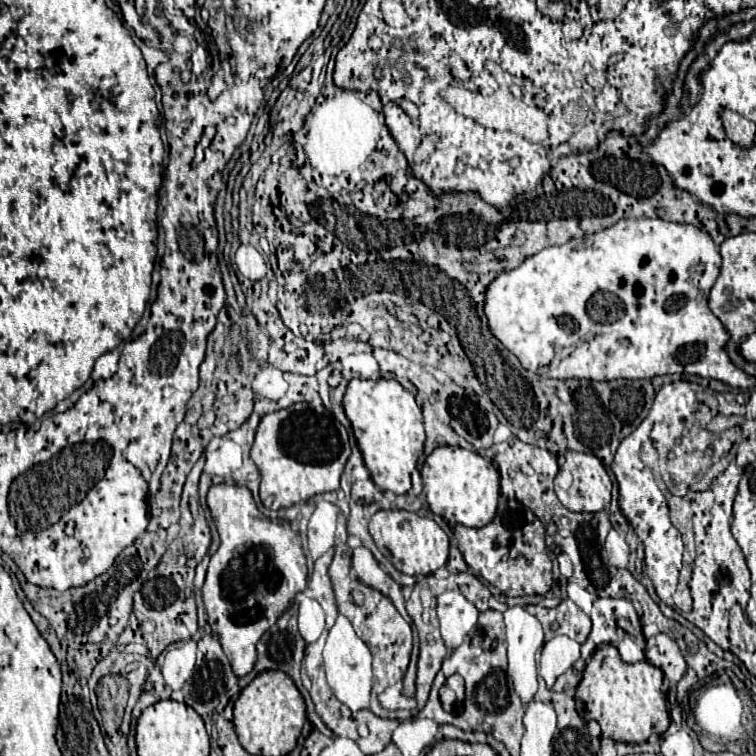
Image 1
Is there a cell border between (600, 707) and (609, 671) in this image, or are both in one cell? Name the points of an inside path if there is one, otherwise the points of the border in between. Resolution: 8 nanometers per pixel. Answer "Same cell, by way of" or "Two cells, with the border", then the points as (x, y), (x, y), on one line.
Same cell, by way of (601, 684)

